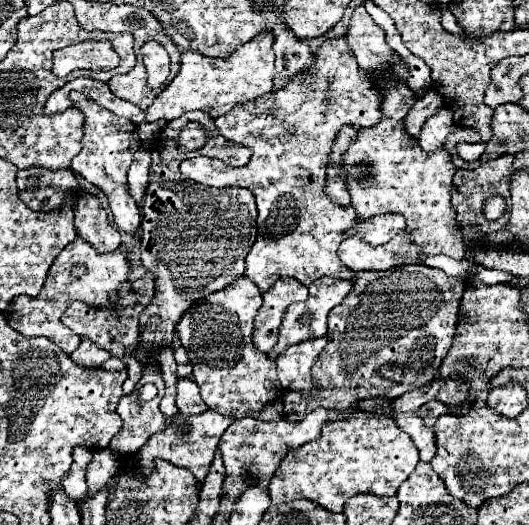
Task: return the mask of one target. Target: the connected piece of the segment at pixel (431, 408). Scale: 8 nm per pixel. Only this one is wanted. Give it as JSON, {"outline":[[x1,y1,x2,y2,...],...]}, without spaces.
{"outline":[[429,400,427,404,423,404,423,406,417,410,417,414,425,420,425,426,427,426,427,428,433,428,435,420,437,420,441,414,445,414,445,412,447,412,447,406,443,406,443,402,439,402,439,400]]}

